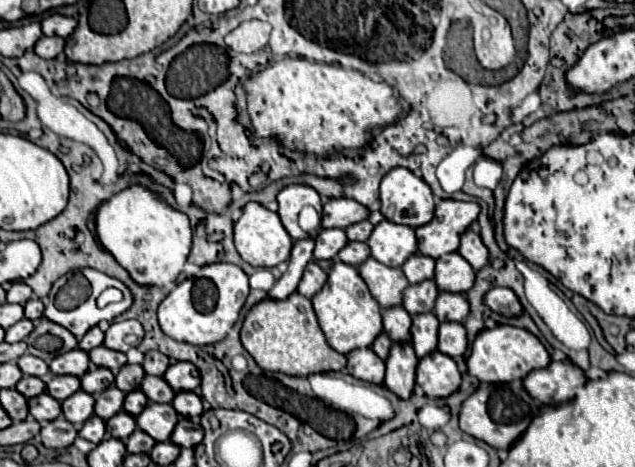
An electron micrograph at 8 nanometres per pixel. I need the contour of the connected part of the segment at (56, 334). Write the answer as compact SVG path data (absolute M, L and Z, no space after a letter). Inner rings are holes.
M43 317L41 323L35 325L35 329L31 331L31 335L25 341L29 345L27 353L43 359L45 363L49 363L57 355L63 355L77 347L75 335L71 335L65 327L49 321L47 317Z

